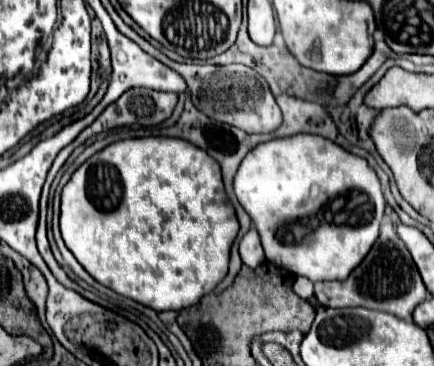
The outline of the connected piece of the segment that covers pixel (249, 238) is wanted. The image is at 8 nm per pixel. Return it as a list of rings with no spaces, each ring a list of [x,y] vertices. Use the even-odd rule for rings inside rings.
[[[251,228],[239,242],[239,254],[243,258],[243,264],[247,264],[249,268],[257,268],[263,260],[265,260],[265,254],[263,254],[263,246],[261,246],[261,240],[259,240],[259,234],[255,228]]]

